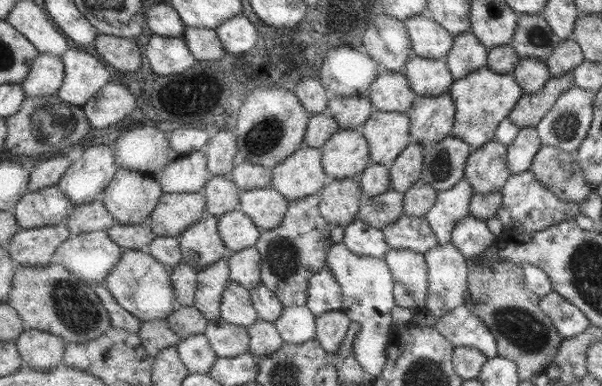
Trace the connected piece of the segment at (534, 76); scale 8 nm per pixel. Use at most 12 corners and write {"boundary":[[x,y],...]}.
{"boundary":[[522,57],[512,74],[526,94],[552,76],[545,60]]}

